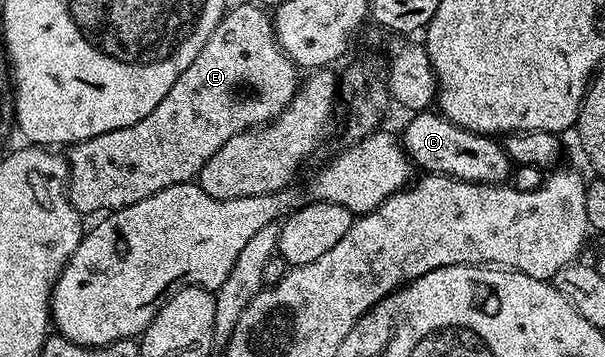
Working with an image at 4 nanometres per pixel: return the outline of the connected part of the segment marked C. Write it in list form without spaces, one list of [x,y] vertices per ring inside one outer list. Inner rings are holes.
[[[429,109],[413,114],[404,127],[402,146],[408,158],[421,172],[430,175],[448,175],[451,179],[461,179],[471,183],[494,183],[504,185],[509,182],[514,164],[504,151],[503,144],[491,135],[480,135],[477,131],[467,131],[450,122],[445,115]]]

